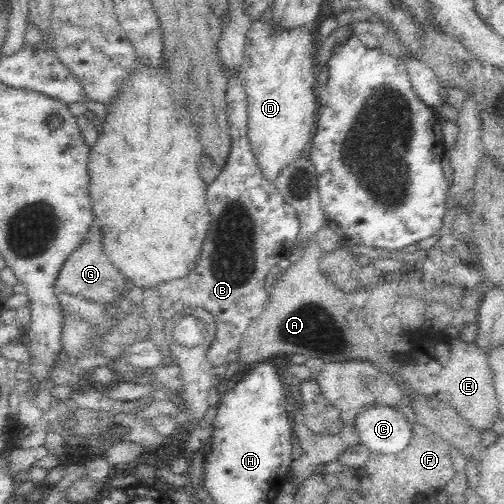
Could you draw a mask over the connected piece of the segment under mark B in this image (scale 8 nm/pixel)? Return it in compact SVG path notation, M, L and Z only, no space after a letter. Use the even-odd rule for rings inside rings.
M242 72L227 74L228 82L225 92L227 102L227 121L230 133L230 154L228 162L222 166L220 174L208 185L206 185L207 208L211 217L208 238L204 240L204 248L200 252L196 268L184 276L182 280L172 280L168 284L162 284L160 290L160 316L166 322L176 319L184 314L188 306L204 307L214 315L214 319L222 326L215 334L210 349L208 350L208 361L212 367L223 366L227 362L227 356L232 351L237 351L240 342L244 340L248 326L255 318L258 318L264 310L269 299L269 290L266 289L266 276L277 271L277 261L287 258L296 248L296 240L300 231L300 220L296 209L284 200L284 195L277 187L264 177L262 169L256 163L256 155L252 153L250 137L248 137L248 97L244 91L244 78Z

